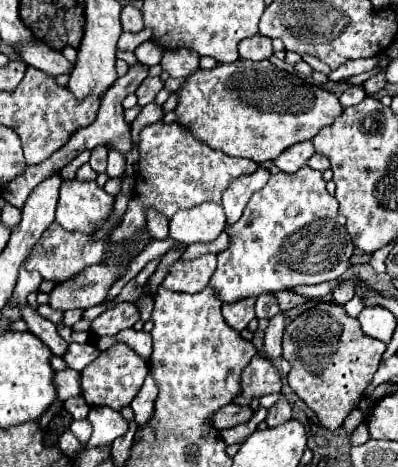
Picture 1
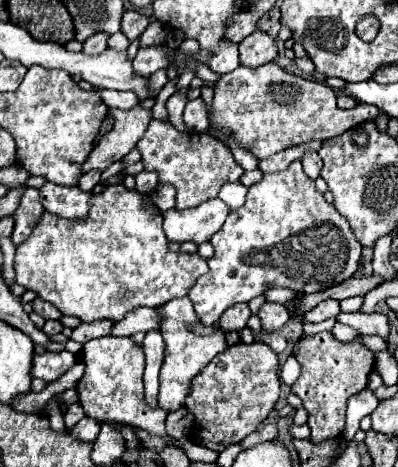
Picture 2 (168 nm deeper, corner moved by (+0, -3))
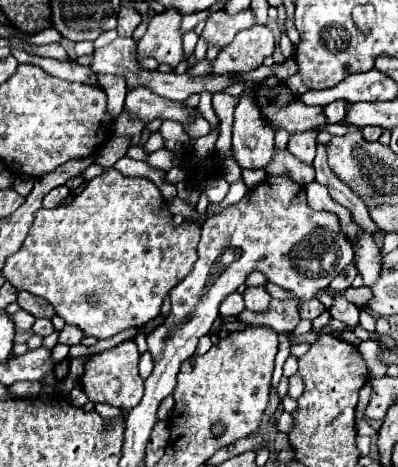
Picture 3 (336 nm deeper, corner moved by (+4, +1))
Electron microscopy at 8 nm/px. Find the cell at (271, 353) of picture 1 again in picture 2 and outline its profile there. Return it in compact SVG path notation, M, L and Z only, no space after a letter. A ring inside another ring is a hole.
M264 302L262 308L258 310L258 318L260 318L260 324L266 332L272 332L272 330L278 330L282 328L290 314L288 310L282 306L282 304L276 304L276 302Z

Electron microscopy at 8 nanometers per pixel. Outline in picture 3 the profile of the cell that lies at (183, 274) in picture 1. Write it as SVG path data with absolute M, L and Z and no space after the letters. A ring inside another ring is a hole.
M108 168L102 176L96 176L92 178L90 182L86 182L86 186L82 188L82 192L78 196L74 196L70 202L62 204L60 208L52 208L52 210L46 210L46 208L40 208L36 214L34 214L34 222L30 226L30 232L26 236L26 240L22 242L20 250L16 254L12 254L8 260L6 260L6 266L2 270L4 278L16 288L16 290L26 290L30 294L36 294L44 300L48 300L56 314L60 318L66 320L66 324L72 324L72 326L78 326L84 330L86 336L96 336L100 340L104 338L110 338L126 328L132 328L132 326L142 326L146 322L150 322L152 318L156 318L160 314L160 306L162 306L162 300L168 296L170 288L174 288L184 276L188 276L188 272L192 270L194 262L196 262L196 246L198 246L198 240L200 240L200 226L196 226L194 222L190 224L180 224L180 226L174 226L172 224L172 214L168 210L168 204L166 200L162 198L158 186L148 180L148 178L126 178L122 176L116 168Z

